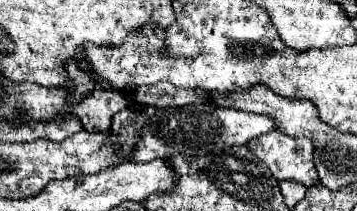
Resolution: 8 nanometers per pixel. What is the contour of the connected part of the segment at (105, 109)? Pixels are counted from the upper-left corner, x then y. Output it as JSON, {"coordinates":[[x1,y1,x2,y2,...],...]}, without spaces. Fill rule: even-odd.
{"coordinates":[[97,88,93,90,93,94,89,94,89,98,81,98,81,102,73,106,73,114,81,120,83,130,99,134,109,130,111,118,127,104,129,104,129,98,125,98,123,94]]}

